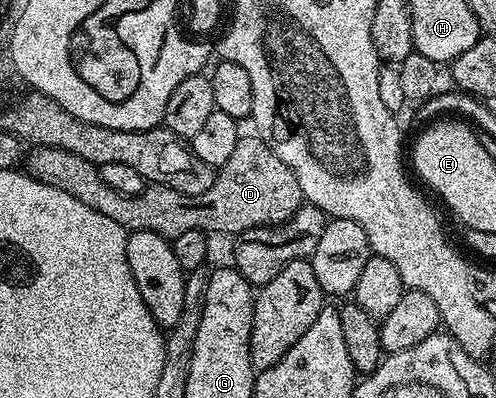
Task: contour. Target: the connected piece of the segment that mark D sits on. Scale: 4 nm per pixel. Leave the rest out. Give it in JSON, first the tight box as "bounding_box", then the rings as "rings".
{"bounding_box":[25,134,305,240],"rings":[[[244,134],[239,138],[229,161],[225,161],[225,165],[218,168],[215,183],[209,185],[209,189],[205,189],[205,193],[196,195],[186,195],[160,183],[144,186],[143,191],[136,195],[122,195],[110,188],[109,185],[105,185],[105,181],[101,181],[99,169],[94,163],[85,161],[85,157],[77,157],[77,153],[69,153],[60,147],[35,147],[32,155],[30,152],[26,156],[25,171],[37,181],[41,181],[45,185],[53,185],[57,189],[61,189],[61,193],[69,193],[69,197],[77,197],[77,201],[81,201],[81,205],[89,205],[89,209],[97,209],[97,213],[117,221],[117,225],[121,225],[129,233],[152,231],[161,237],[172,240],[181,237],[181,233],[189,233],[189,229],[197,229],[208,233],[220,231],[223,235],[238,237],[243,231],[254,227],[274,227],[285,222],[286,219],[292,219],[305,202],[301,193],[301,185],[297,185],[297,177],[293,173],[293,169],[289,169],[289,165],[285,165],[285,161],[281,161],[281,157],[277,157],[277,153],[273,153],[271,146],[263,142],[258,134],[250,134]]]}

